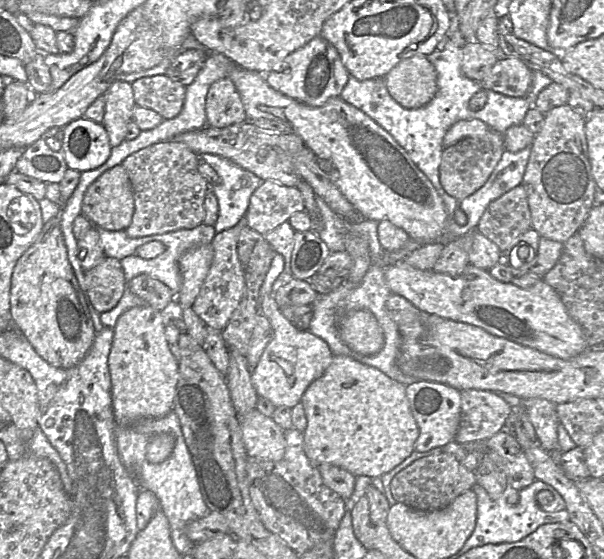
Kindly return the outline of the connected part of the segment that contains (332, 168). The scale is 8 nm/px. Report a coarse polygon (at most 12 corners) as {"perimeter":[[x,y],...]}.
{"perimeter":[[236,64],[246,120],[288,123],[360,217],[448,242],[436,188],[340,96],[309,106]]}

